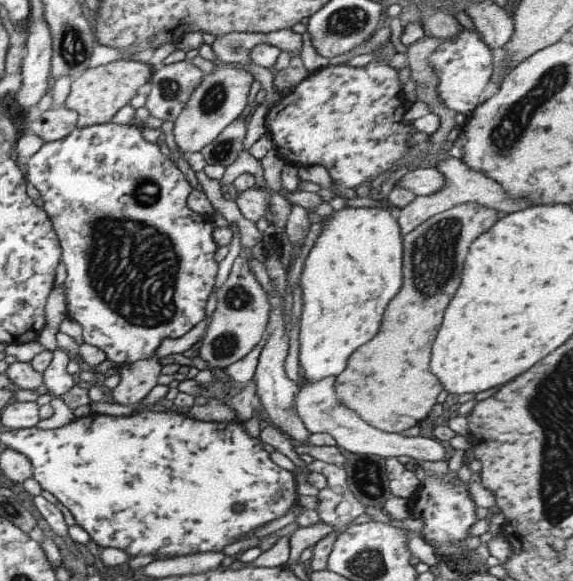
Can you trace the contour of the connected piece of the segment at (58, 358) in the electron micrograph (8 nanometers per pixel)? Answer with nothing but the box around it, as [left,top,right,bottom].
[42,349,74,398]

